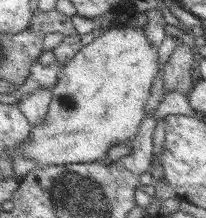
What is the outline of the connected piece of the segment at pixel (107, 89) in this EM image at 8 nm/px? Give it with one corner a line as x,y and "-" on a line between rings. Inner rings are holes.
120,25
106,29
101,37
84,46
65,67
64,75
60,76
58,85
53,89
53,102
47,122
38,127
33,126
33,135
23,143
21,152
37,161
39,167
102,161
112,147
138,137
142,122
147,119
146,107
160,71
160,51
150,43
145,27

